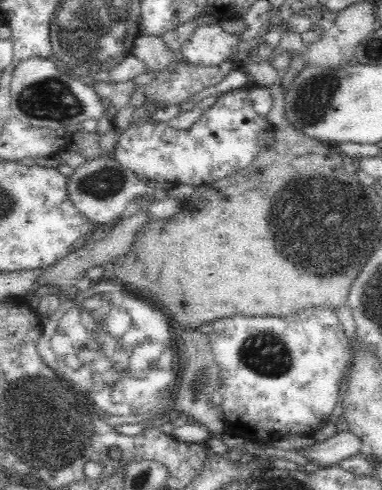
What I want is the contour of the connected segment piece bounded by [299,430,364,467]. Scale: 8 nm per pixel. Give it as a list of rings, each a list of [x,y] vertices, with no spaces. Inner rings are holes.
[[[348,431],[337,432],[323,441],[316,441],[307,448],[300,448],[299,453],[321,467],[338,465],[341,460],[364,451],[361,440]]]

